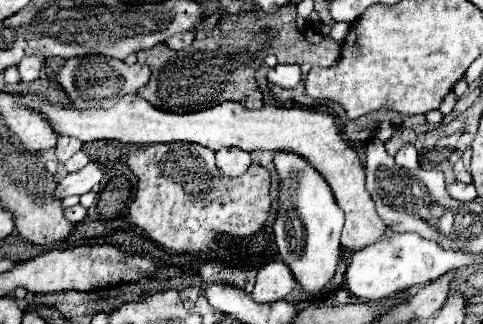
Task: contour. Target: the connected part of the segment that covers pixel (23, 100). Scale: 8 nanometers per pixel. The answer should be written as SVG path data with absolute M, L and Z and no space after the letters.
M16 95L20 105L28 105L30 109L40 109L42 115L50 117L56 133L68 133L80 141L96 141L96 139L116 139L122 143L200 143L210 147L212 151L226 147L238 147L242 151L288 151L296 153L302 159L310 161L310 165L326 179L330 185L338 207L344 211L344 229L342 229L342 245L350 251L358 251L366 245L372 245L382 237L388 229L380 215L376 213L374 201L364 187L364 167L360 165L358 155L348 147L348 143L340 137L334 119L324 111L310 111L302 107L276 107L264 105L262 109L242 109L242 105L220 103L216 107L196 111L196 113L166 113L150 107L150 103L138 95L124 95L110 109L66 109L60 105L52 105L38 95Z

